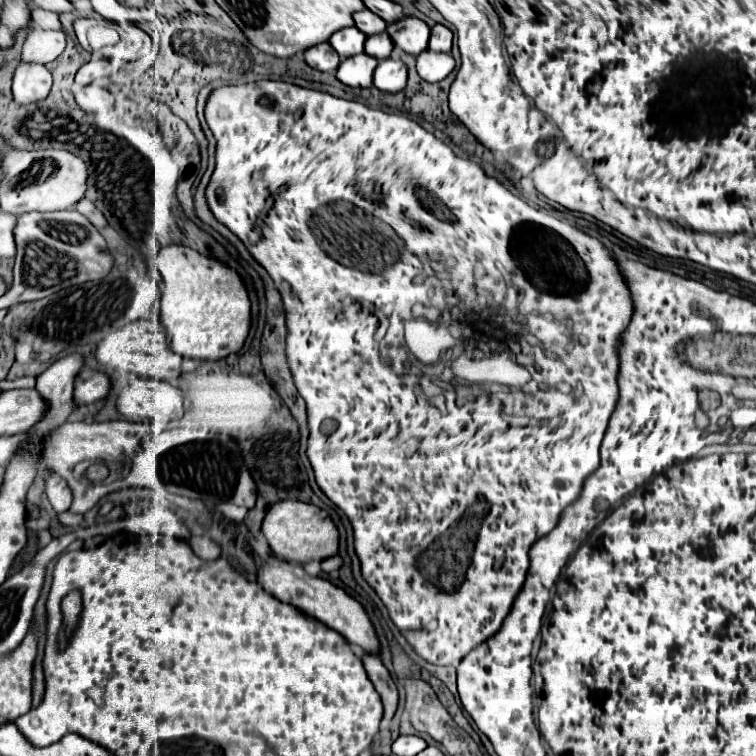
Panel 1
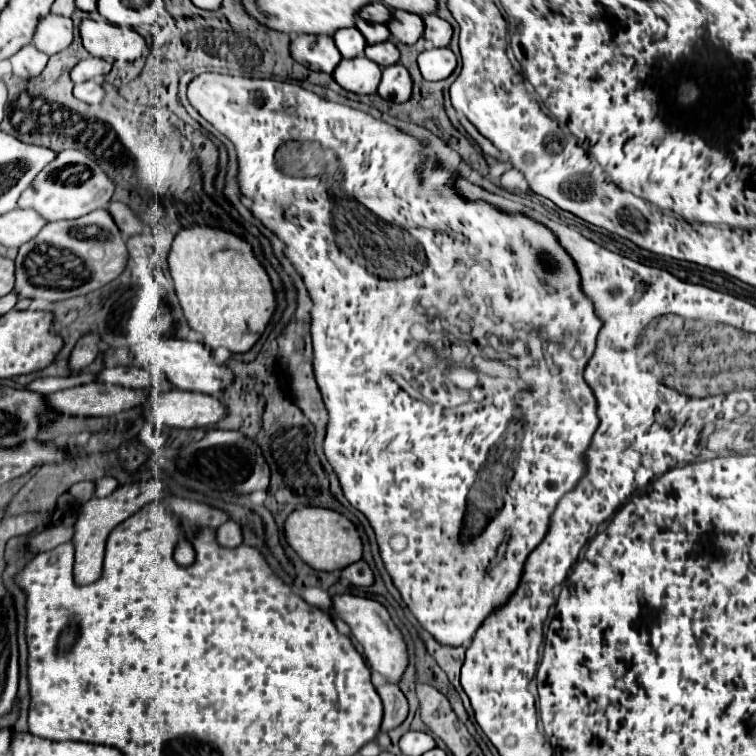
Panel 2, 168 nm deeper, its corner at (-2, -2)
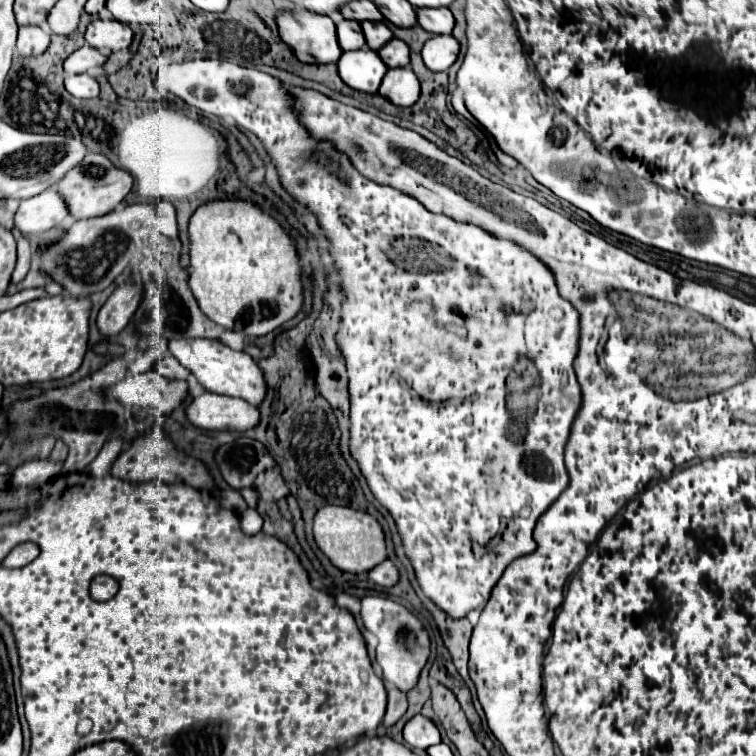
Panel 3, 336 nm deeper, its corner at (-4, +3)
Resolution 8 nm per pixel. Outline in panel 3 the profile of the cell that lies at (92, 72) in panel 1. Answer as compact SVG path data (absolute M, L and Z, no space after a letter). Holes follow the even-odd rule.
M86 44L68 56L68 60L64 62L64 72L66 74L82 74L90 68L104 66L104 62L106 62L106 56L100 54L96 48Z

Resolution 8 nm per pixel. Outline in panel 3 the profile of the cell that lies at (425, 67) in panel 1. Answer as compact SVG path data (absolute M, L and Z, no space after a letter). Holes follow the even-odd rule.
M432 36L424 48L422 48L422 58L424 58L424 64L428 70L432 72L444 72L448 70L456 58L458 58L458 52L460 52L460 44L456 42L454 36Z

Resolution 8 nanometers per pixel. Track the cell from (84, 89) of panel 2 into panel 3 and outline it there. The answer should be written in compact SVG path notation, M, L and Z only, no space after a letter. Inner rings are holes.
M88 74L68 76L64 80L64 86L76 98L96 98L98 92L100 92L100 84L94 78L90 78Z

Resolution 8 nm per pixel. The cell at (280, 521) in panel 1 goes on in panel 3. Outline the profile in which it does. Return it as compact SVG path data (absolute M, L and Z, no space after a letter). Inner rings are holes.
M322 506L312 520L312 534L316 546L328 556L328 560L342 572L364 574L386 558L386 544L380 524L366 512L358 512L346 506Z

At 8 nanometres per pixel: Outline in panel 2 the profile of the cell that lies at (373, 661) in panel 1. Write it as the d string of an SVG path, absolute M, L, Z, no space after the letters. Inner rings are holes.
M386 683L384 687L378 687L378 695L384 703L384 719L382 719L382 733L398 727L406 715L408 715L408 701L404 693L398 689L398 685Z

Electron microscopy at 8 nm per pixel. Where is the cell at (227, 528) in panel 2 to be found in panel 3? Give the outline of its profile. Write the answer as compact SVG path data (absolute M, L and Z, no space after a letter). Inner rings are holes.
M248 508L244 514L240 514L240 530L248 536L258 534L262 528L262 518L258 516L258 512L254 508Z

